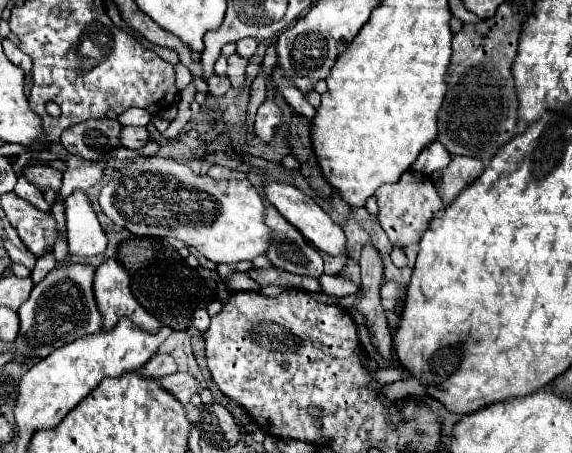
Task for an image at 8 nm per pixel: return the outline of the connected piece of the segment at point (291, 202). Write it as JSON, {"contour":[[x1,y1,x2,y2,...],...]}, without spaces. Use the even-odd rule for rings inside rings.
{"contour":[[268,181,264,185,264,193,268,197,268,201,296,227,302,231,302,235,316,245,316,249,320,249,322,253,330,255,330,257,338,257,338,255,346,255,350,253,350,247,348,247,348,237,346,233,342,231,342,227,332,221,332,217,320,207,316,205,316,201,308,195,304,195,298,187,294,185,286,185,286,183,276,183,276,181]]}

